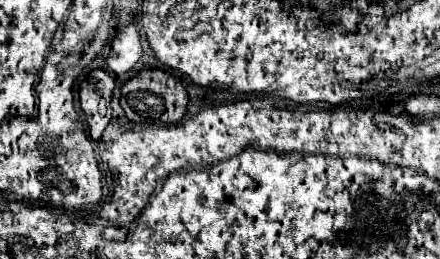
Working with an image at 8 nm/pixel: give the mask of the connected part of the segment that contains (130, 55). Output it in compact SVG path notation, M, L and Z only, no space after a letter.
M134 24L120 26L118 36L112 42L112 50L108 56L108 66L114 74L124 74L134 68L134 64L142 58L140 34Z

